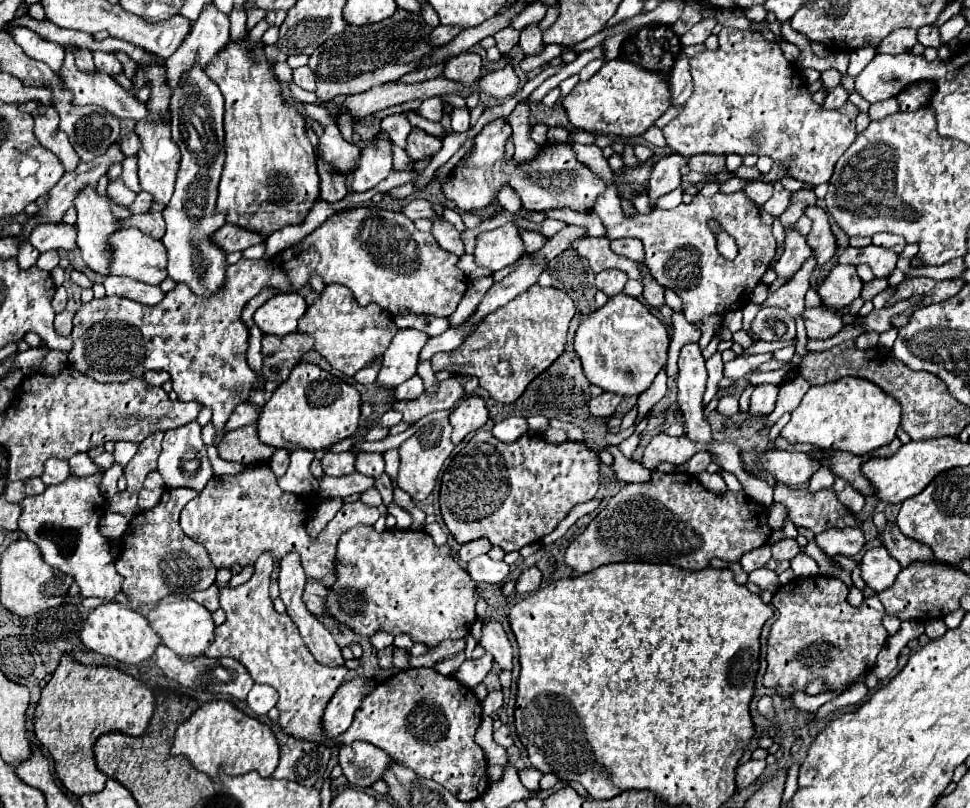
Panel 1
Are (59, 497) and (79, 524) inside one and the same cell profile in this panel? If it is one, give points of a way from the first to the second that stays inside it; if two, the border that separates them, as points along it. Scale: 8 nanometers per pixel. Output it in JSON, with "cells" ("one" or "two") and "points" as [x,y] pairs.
{"cells":"one","points":[[70,509]]}

